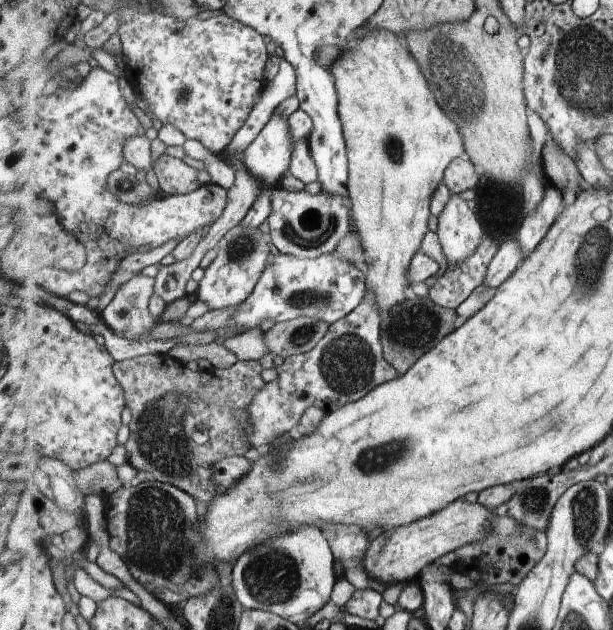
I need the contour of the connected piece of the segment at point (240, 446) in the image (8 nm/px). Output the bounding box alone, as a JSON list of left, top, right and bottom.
[114,354,266,516]

